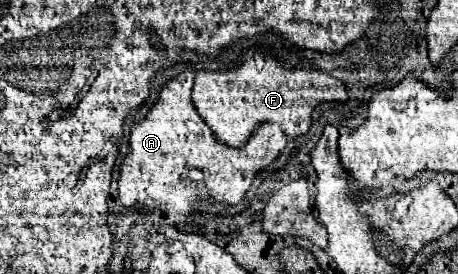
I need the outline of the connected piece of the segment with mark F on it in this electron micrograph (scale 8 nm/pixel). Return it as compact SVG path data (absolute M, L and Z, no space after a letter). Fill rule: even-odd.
M245 53L245 57L243 57L245 61L243 61L243 65L241 67L235 67L235 69L229 69L229 71L197 71L197 77L195 77L195 87L193 87L193 105L195 105L195 109L197 109L197 113L201 115L201 119L209 125L209 129L211 129L211 133L217 137L217 141L219 143L223 143L223 145L227 145L227 147L243 147L245 143L247 143L247 139L255 133L255 127L257 125L261 125L261 123L265 123L265 121L269 121L269 123L279 123L281 125L281 129L283 129L283 133L289 137L289 139L297 139L299 135L305 135L309 129L311 129L311 123L313 123L313 119L311 119L311 113L313 113L313 109L317 107L317 105L321 105L321 103L347 103L347 99L349 99L349 95L347 95L347 89L345 89L345 85L339 81L339 79L335 79L335 77L331 77L329 73L323 73L323 71L317 71L315 67L311 67L311 65L301 65L299 69L289 69L287 65L273 65L273 67L265 67L263 71L257 71L255 69L255 65L253 65L253 59L249 59L247 57L247 53Z

